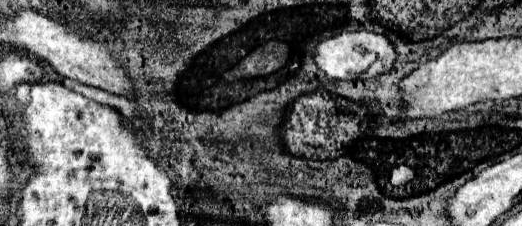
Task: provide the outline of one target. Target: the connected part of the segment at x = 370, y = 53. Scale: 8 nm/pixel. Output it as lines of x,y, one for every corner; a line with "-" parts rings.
354,31
354,33
342,33
336,37
330,37
322,41
316,47
316,63
318,67
330,77
330,79
344,79
350,81
352,77
360,79
376,79
380,75
386,75
392,71
396,63
396,49
390,43
388,37
370,33
370,31

